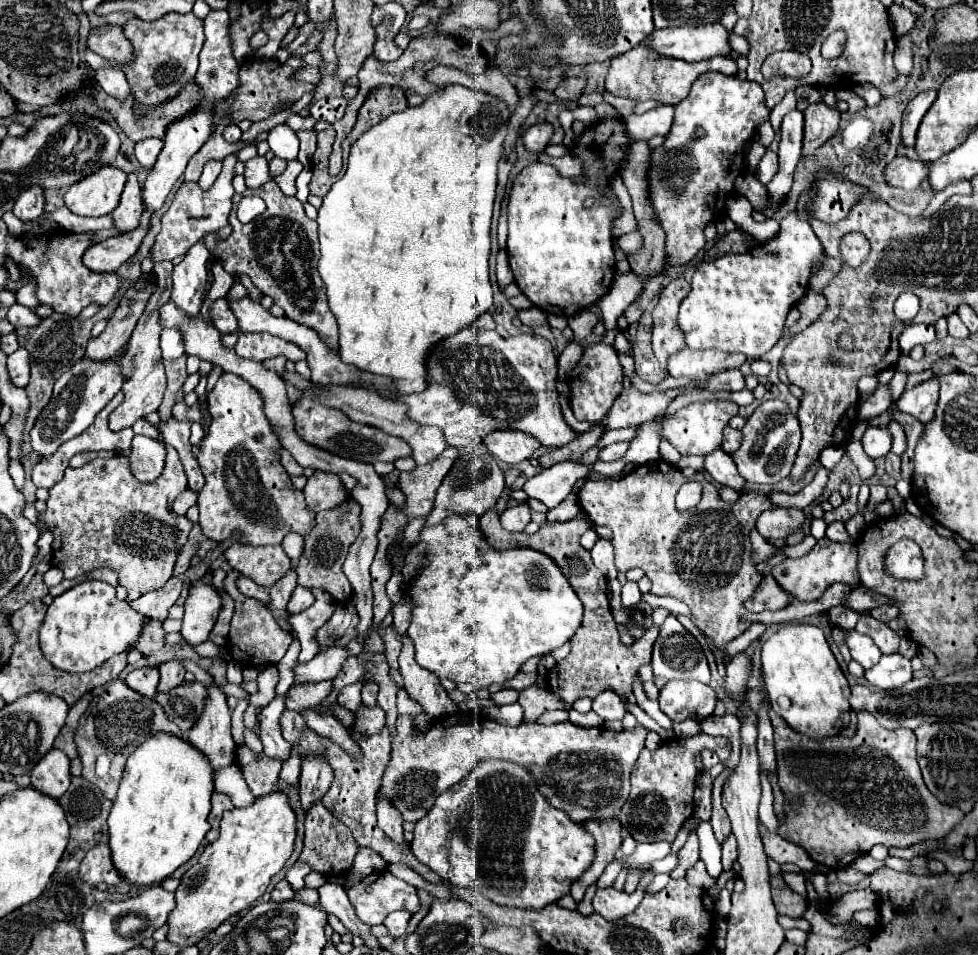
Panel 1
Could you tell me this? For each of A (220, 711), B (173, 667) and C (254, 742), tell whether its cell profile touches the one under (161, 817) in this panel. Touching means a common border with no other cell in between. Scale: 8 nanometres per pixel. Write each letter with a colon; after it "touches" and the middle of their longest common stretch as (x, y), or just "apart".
A: touches (203, 751)
B: apart
C: apart

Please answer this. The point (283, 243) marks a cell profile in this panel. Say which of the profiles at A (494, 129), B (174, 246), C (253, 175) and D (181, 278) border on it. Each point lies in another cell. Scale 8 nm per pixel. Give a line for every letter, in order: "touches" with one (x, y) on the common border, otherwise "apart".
A: touches (325, 286)
B: touches (231, 208)
C: touches (261, 184)
D: touches (205, 247)

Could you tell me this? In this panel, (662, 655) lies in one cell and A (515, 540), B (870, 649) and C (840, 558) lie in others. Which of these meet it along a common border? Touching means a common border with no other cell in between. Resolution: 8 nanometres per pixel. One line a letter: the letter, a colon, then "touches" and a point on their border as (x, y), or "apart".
A: touches (653, 645)
B: apart
C: apart

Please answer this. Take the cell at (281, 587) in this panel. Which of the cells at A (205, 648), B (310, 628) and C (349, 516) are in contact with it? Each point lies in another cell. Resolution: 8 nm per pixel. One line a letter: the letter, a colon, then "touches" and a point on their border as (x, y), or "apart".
A: apart
B: touches (286, 621)
C: touches (296, 574)

